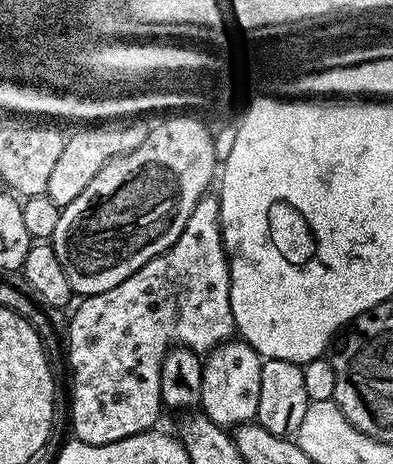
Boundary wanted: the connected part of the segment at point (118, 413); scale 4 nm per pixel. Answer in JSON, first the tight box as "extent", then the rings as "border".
{"extent":[66,194,236,444],"border":[[[205,194],[198,206],[194,206],[194,214],[190,214],[190,222],[178,234],[178,242],[170,246],[162,254],[158,254],[146,266],[134,270],[130,278],[118,282],[118,286],[110,286],[110,290],[102,290],[102,294],[83,297],[75,305],[76,313],[68,324],[68,340],[66,336],[66,364],[72,368],[72,428],[75,439],[87,444],[109,444],[118,442],[122,438],[130,438],[139,432],[146,432],[157,427],[156,419],[162,413],[162,401],[160,398],[160,383],[162,382],[162,362],[169,348],[179,346],[191,348],[197,354],[207,354],[233,339],[236,332],[234,314],[230,306],[230,274],[228,273],[228,253],[224,251],[224,233],[220,230],[220,201],[215,195]]]}

